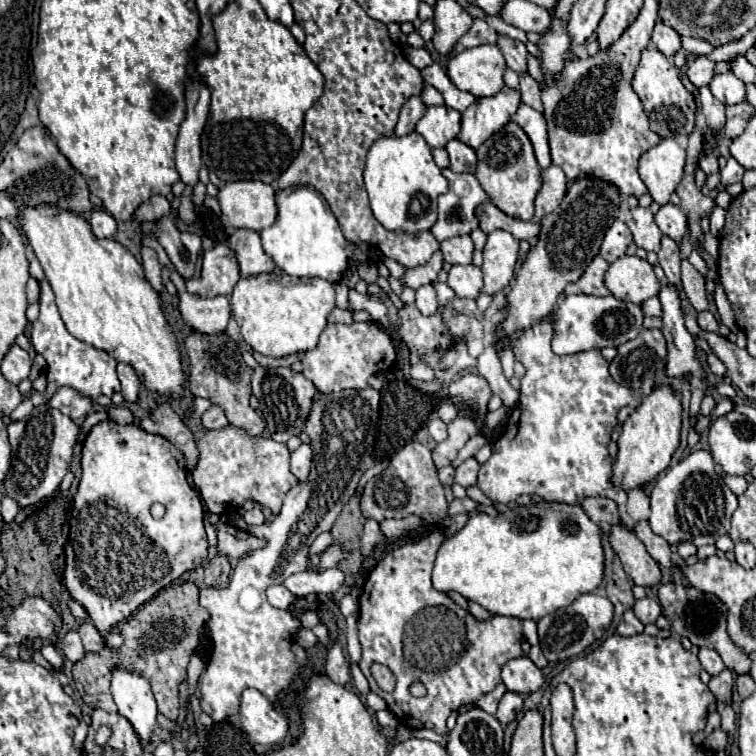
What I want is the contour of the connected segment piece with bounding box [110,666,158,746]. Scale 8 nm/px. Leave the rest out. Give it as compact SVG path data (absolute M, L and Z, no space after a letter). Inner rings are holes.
M114 666L110 690L118 706L118 712L130 720L142 744L146 746L150 742L158 714L150 682L138 672L130 672L124 666Z

